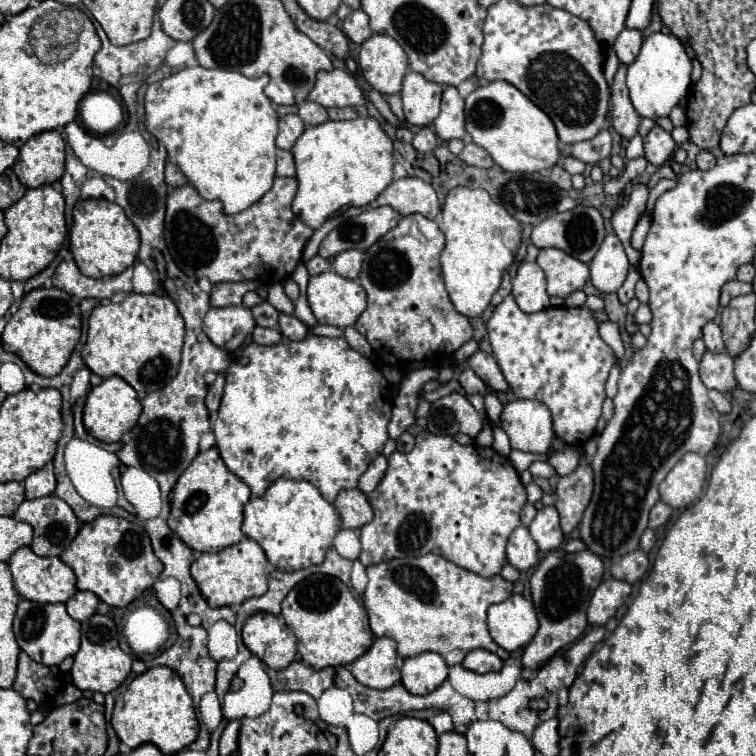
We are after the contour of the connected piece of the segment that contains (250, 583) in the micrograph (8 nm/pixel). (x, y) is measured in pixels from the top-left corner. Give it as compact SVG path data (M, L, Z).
M244 537L240 543L226 547L218 553L202 553L192 563L192 577L210 607L230 607L266 593L268 559L264 555L264 549L254 539Z

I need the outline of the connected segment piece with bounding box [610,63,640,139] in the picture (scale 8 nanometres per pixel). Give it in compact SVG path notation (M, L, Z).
M620 63L614 83L612 83L612 127L626 139L636 135L638 123L640 123L640 115L636 113L632 101L630 101L630 93L626 87L626 65Z

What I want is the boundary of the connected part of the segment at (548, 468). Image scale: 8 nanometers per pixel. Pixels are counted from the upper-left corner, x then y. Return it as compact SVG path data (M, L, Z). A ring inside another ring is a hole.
M534 461L534 463L530 465L530 473L532 473L534 477L544 477L544 479L550 479L550 477L556 475L554 467L552 467L550 463L546 463L546 461Z

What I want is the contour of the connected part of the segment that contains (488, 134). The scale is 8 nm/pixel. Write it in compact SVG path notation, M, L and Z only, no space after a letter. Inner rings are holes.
M506 81L486 83L466 97L466 131L476 145L490 153L496 165L510 173L552 169L560 159L560 139L550 117Z

